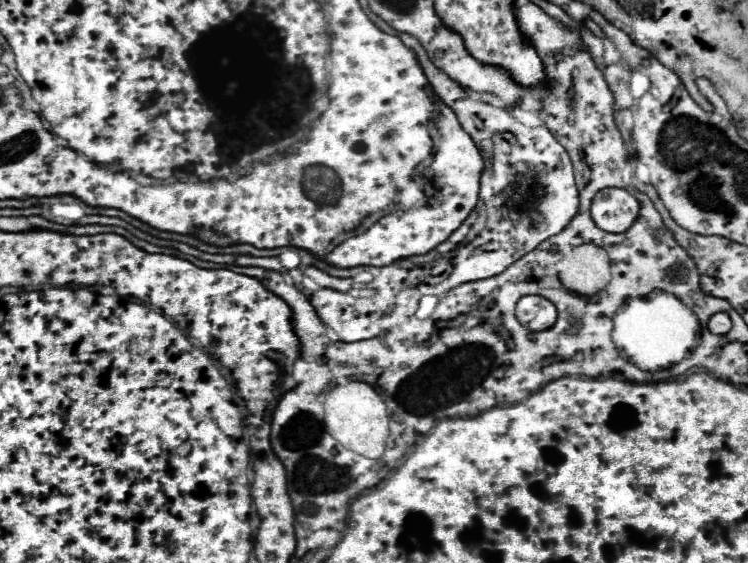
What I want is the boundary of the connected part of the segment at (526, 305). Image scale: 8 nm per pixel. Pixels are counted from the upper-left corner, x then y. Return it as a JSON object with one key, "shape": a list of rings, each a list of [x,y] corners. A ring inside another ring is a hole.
{"shape":[[[523,296],[517,302],[517,320],[531,332],[547,330],[557,320],[557,308],[543,296]]]}

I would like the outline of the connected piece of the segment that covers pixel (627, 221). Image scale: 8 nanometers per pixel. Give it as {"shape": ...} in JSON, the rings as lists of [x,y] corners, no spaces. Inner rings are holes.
{"shape":[[[623,188],[599,190],[593,198],[591,216],[605,232],[625,232],[637,220],[639,202]]]}

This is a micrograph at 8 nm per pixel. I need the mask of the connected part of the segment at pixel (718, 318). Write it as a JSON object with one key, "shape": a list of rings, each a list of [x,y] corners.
{"shape":[[[717,312],[709,318],[707,322],[707,328],[713,332],[713,334],[727,334],[731,330],[731,318],[729,314],[725,312]]]}

